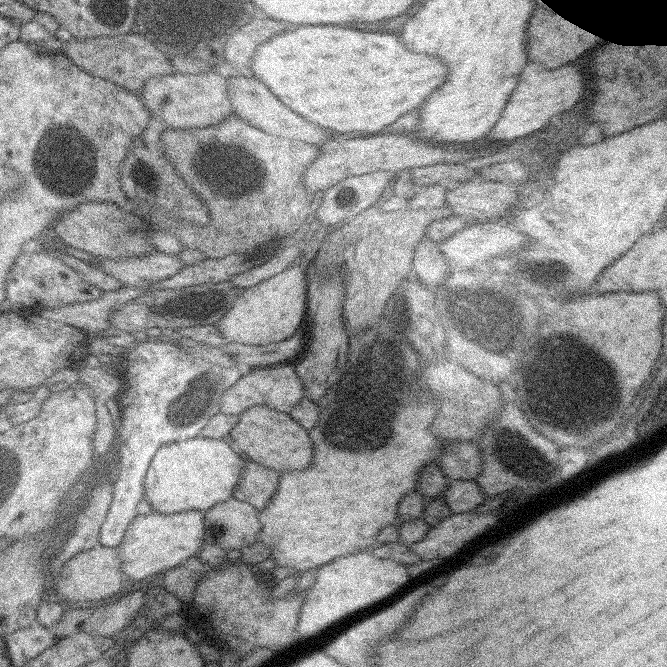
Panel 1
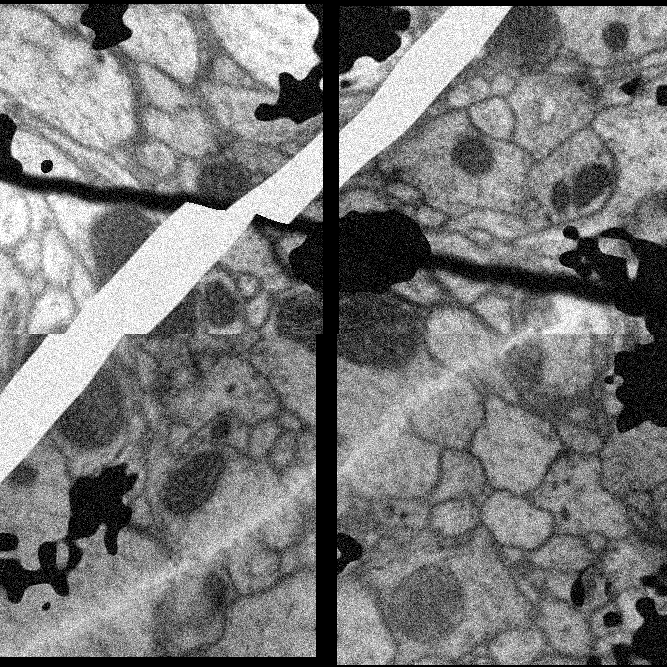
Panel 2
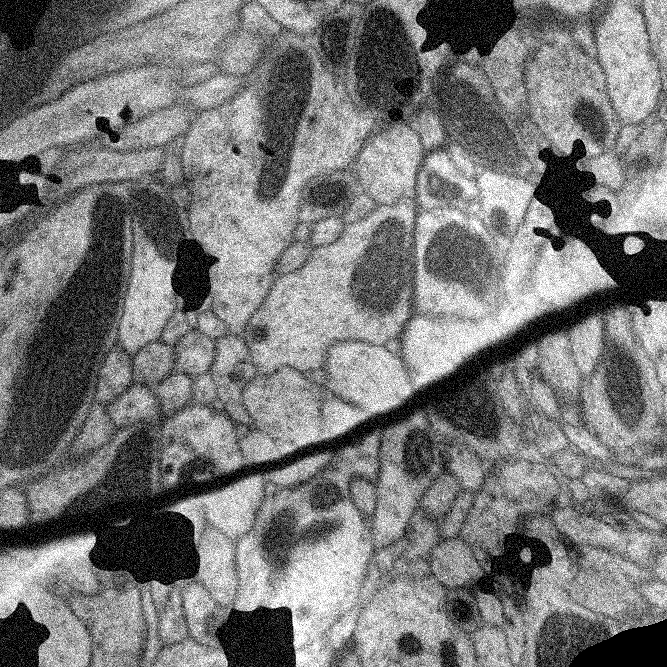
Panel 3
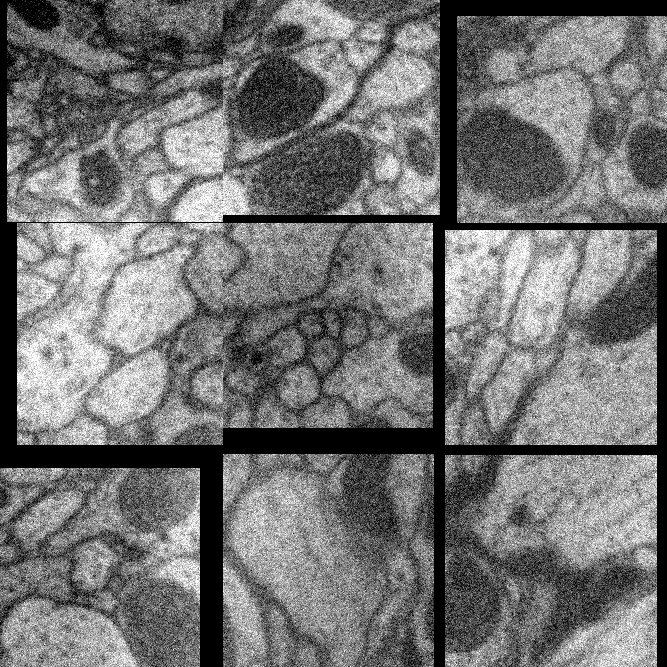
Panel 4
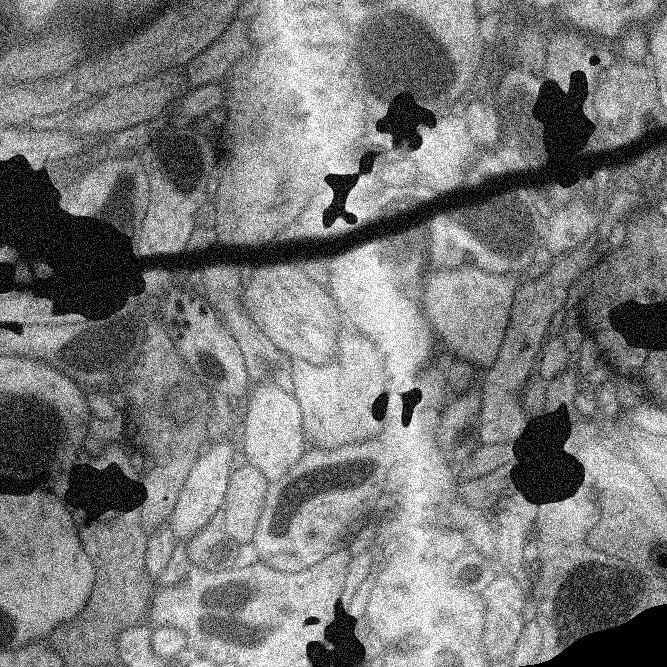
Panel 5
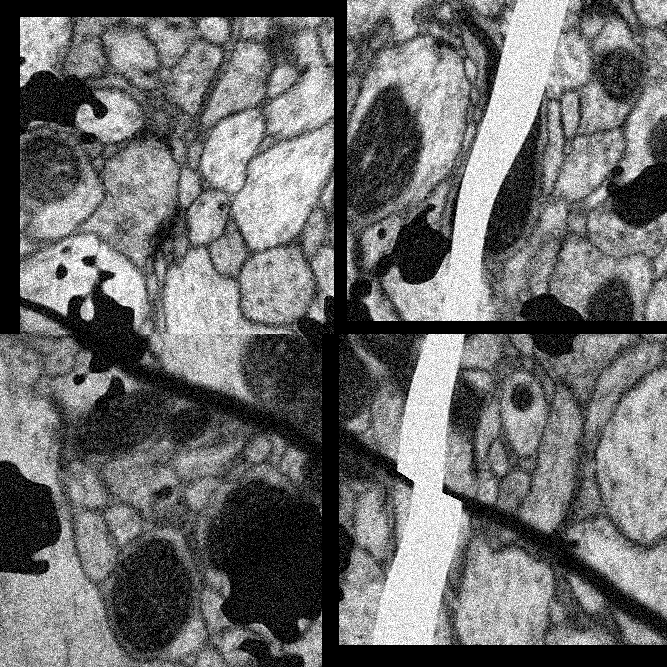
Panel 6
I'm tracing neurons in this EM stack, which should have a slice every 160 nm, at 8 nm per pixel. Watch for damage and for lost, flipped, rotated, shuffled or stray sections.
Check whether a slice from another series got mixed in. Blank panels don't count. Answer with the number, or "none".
none

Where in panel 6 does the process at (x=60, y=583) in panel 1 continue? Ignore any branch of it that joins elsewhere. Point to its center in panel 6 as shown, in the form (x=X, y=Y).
(x=235, y=93)

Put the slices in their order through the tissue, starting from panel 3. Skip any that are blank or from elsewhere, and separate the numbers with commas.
3, 5, 4, 2, 6, 1

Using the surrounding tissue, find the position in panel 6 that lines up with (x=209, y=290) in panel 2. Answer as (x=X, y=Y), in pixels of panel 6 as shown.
(x=350, y=476)

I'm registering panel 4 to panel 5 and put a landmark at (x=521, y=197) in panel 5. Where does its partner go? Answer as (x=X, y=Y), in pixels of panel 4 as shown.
(x=310, y=59)

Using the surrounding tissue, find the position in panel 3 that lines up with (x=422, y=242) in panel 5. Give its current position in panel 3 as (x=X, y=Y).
(x=413, y=321)

